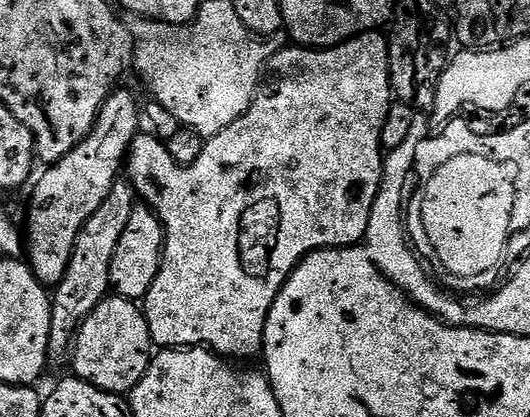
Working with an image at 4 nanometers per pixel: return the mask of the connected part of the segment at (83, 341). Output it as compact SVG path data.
M107 297L81 322L71 343L72 374L112 395L128 396L147 373L155 344L144 310L134 300Z

